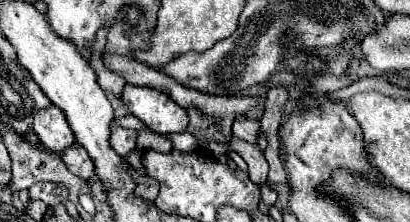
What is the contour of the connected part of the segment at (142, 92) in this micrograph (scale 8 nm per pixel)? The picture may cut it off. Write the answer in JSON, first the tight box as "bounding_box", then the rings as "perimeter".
{"bounding_box":[121,84,189,134],"perimeter":[[[125,84],[121,100],[127,112],[143,120],[147,128],[157,134],[185,132],[189,124],[187,110],[179,108],[179,104],[175,104],[167,94],[157,92],[155,88]]]}

